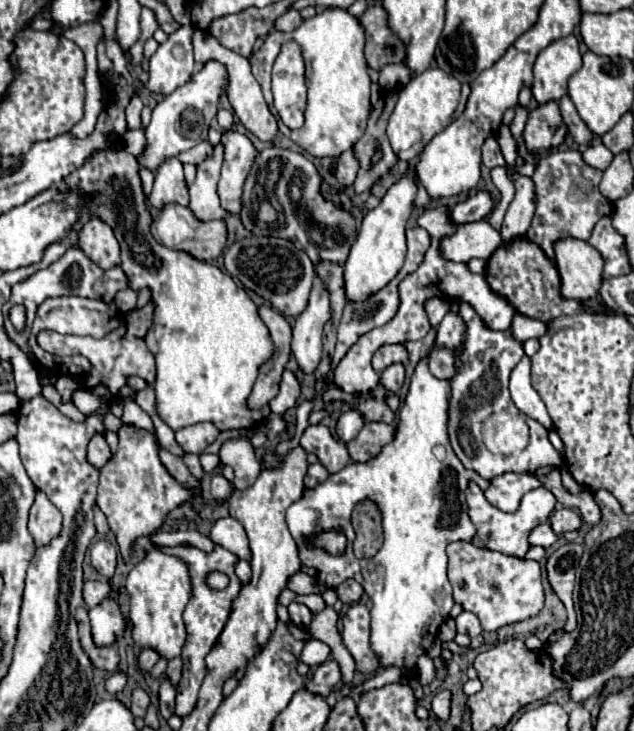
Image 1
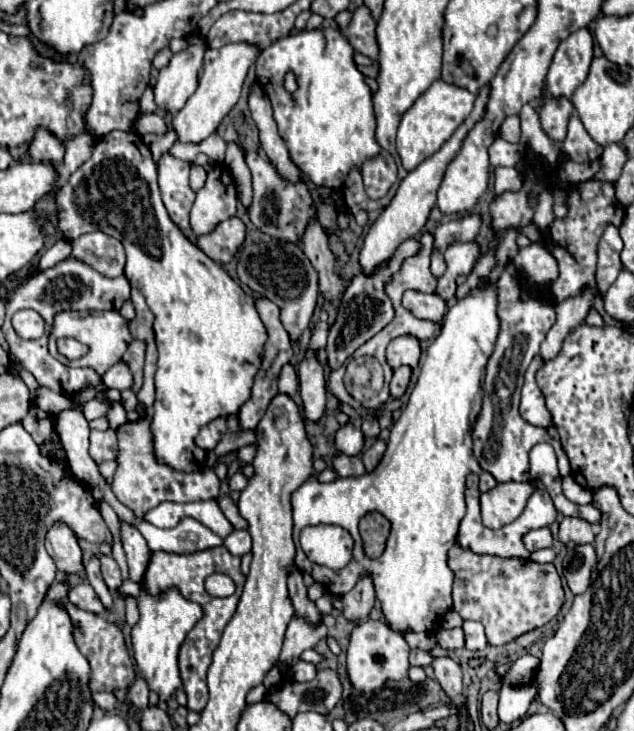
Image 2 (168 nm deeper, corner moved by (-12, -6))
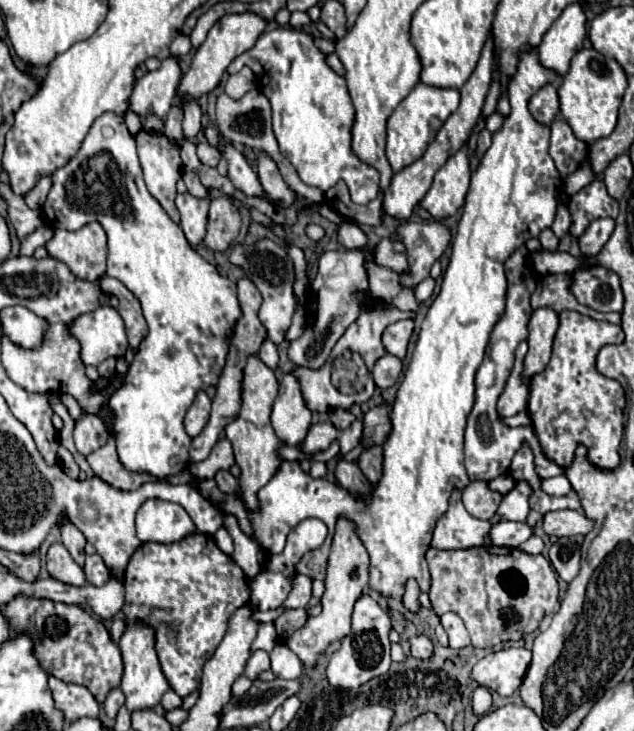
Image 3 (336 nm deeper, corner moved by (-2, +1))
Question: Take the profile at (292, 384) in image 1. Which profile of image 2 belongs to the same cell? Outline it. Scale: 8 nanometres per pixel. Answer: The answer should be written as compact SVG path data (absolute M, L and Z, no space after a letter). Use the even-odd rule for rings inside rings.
M286 364L280 372L280 380L278 380L278 388L280 388L280 394L286 394L286 396L294 396L298 392L298 374L294 370L294 366Z

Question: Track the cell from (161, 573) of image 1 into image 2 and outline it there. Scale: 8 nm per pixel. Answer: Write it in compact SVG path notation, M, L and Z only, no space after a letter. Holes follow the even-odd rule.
M142 586L140 596L138 596L138 610L140 610L140 620L132 628L134 658L150 690L156 690L160 694L160 700L168 700L178 688L182 688L178 652L180 652L180 644L184 642L186 634L202 618L202 608L196 602L186 600L176 586L166 588L160 594L150 594Z

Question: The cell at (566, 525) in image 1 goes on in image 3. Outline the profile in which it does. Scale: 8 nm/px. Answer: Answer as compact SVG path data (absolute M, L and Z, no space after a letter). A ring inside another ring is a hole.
M562 509L562 511L550 511L544 515L544 531L554 537L572 537L572 535L586 535L592 531L594 521L588 519L580 511Z

